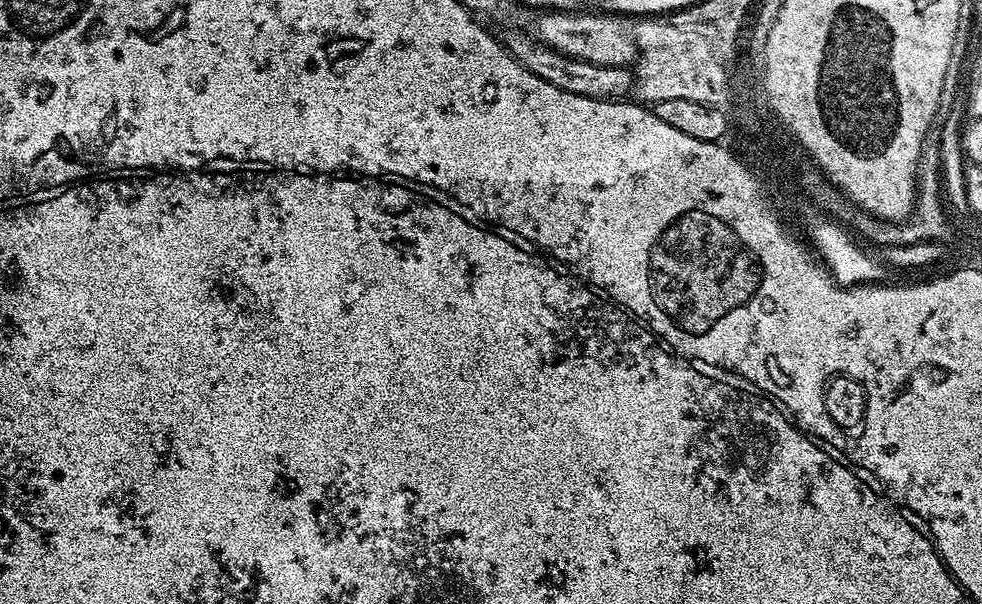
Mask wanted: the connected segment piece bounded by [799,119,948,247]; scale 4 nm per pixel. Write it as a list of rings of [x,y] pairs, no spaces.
[[[931,120],[927,127],[926,135],[922,140],[922,150],[919,151],[919,164],[916,167],[916,202],[911,214],[904,221],[880,220],[869,212],[857,208],[849,202],[844,195],[824,178],[816,166],[810,162],[803,163],[799,170],[806,176],[806,184],[818,190],[822,202],[826,204],[826,210],[835,214],[836,221],[861,241],[868,241],[875,247],[894,246],[902,247],[914,243],[937,241],[942,238],[945,230],[948,230],[948,218],[942,199],[942,162],[941,162],[942,132],[936,132],[936,121]]]

